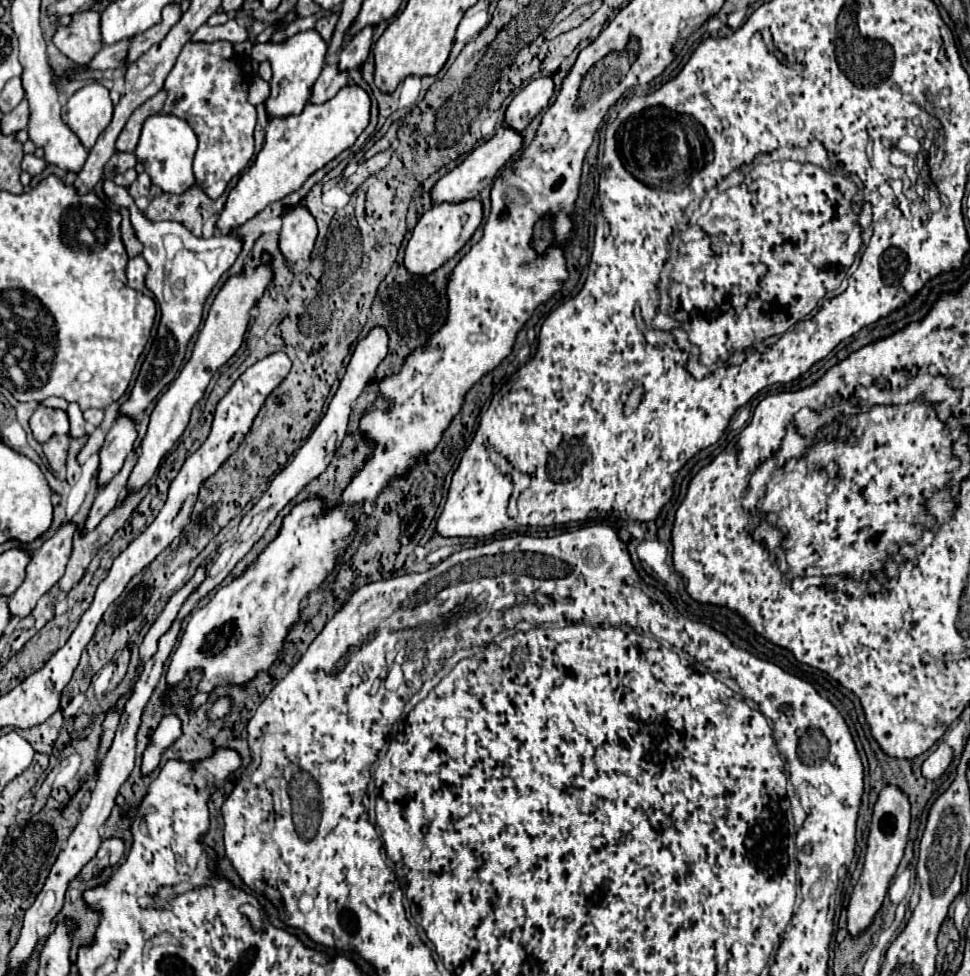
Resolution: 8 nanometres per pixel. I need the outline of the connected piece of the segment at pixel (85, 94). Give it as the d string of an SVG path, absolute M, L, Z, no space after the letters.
M99 82L79 88L63 106L63 122L77 134L87 150L93 148L99 134L109 126L111 114L113 104L109 90Z

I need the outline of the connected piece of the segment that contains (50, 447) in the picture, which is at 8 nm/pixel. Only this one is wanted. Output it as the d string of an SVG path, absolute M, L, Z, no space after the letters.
M53 436L43 444L43 454L47 456L51 468L59 472L65 466L67 460L67 450L69 450L69 436Z

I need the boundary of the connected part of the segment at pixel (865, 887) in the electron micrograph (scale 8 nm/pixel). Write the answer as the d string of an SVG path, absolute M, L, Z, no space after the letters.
M885 786L879 792L877 804L873 808L873 820L871 820L871 832L867 838L867 854L865 854L865 866L861 872L861 878L853 890L851 902L849 902L849 910L847 910L847 922L849 922L849 934L857 936L859 932L863 932L873 916L877 914L877 910L883 904L883 898L887 894L889 882L895 876L895 870L903 858L903 848L907 844L907 834L909 834L909 798L907 794L897 788L897 786Z

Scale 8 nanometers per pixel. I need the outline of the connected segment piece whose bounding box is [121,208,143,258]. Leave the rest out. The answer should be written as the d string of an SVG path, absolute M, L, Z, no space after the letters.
M123 208L123 210L121 210L121 216L123 216L123 220L121 220L121 238L123 238L123 244L125 244L125 250L127 250L127 256L129 256L129 258L135 258L135 256L141 254L143 246L141 246L141 242L135 238L135 232L133 232L133 228L131 228L129 210Z

